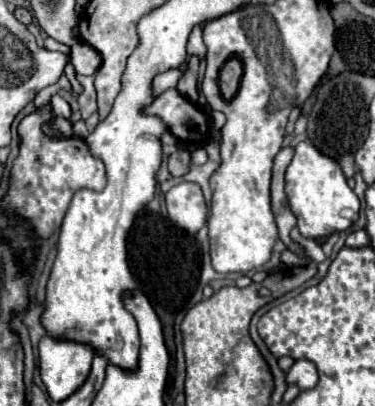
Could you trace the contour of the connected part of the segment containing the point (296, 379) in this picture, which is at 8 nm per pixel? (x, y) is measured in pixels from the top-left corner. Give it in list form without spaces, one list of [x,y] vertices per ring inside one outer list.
[[[295,361],[285,375],[287,385],[297,385],[299,389],[311,389],[317,381],[317,369],[311,361]]]

